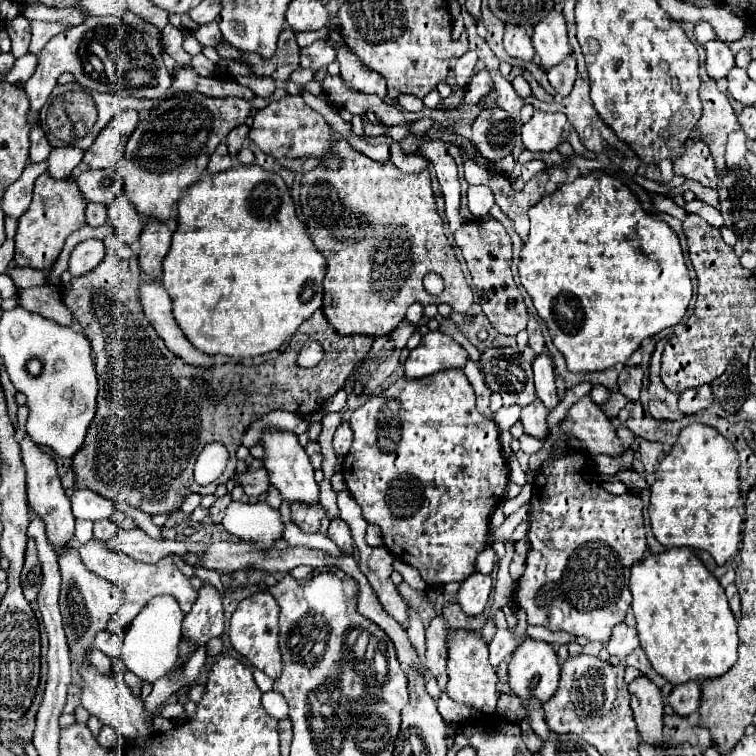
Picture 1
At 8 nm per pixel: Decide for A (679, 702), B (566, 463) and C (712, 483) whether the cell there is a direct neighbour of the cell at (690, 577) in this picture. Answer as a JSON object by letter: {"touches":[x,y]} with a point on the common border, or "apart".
{"A":{"touches":[687,682]},"B":{"touches":[629,578]},"C":{"touches":[681,546]}}

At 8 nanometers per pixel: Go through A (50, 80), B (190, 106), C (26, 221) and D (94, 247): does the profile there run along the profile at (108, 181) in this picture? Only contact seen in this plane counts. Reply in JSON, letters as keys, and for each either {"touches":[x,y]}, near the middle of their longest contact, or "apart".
{"A":"apart","B":{"touches":[122,180]},"C":{"touches":[79,191]},"D":"apart"}

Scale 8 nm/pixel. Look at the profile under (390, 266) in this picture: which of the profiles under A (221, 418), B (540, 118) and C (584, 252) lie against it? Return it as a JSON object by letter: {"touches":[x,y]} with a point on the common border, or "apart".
{"A":{"touches":[341,334]},"B":"apart","C":"apart"}

